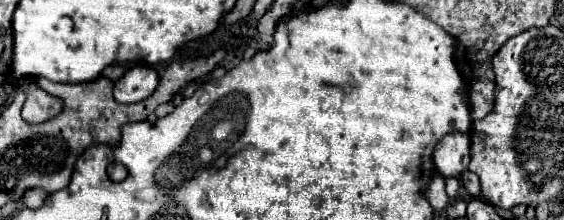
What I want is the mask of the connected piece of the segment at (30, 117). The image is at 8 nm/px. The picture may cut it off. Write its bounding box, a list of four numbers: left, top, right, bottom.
[17,78,63,124]

